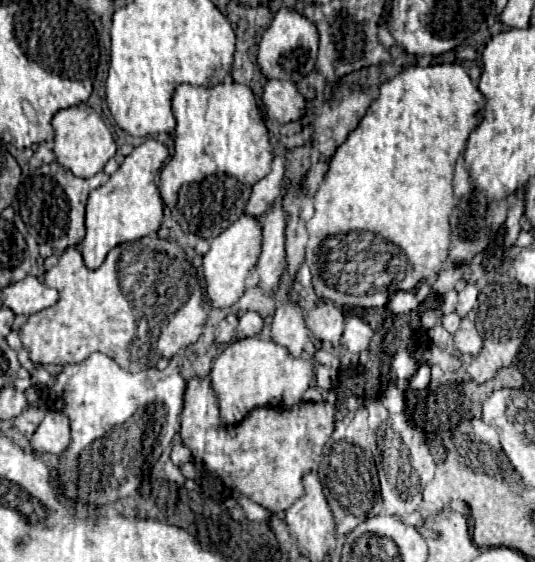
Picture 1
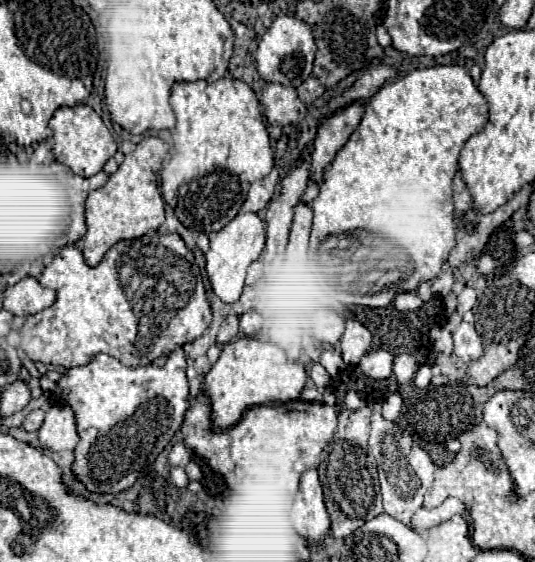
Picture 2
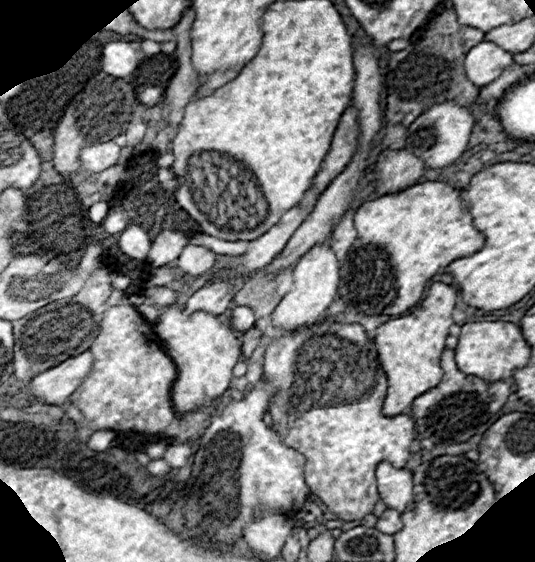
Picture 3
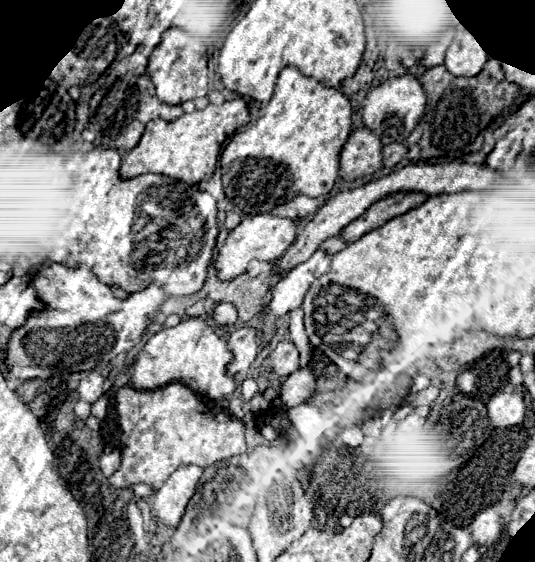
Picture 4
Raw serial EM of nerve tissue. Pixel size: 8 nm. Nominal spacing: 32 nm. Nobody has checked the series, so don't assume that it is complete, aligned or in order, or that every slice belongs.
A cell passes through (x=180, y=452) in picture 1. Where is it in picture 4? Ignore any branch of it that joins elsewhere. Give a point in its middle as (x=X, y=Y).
(x=90, y=388)

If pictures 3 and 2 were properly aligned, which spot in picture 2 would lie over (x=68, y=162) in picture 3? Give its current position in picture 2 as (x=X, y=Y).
(x=481, y=372)

